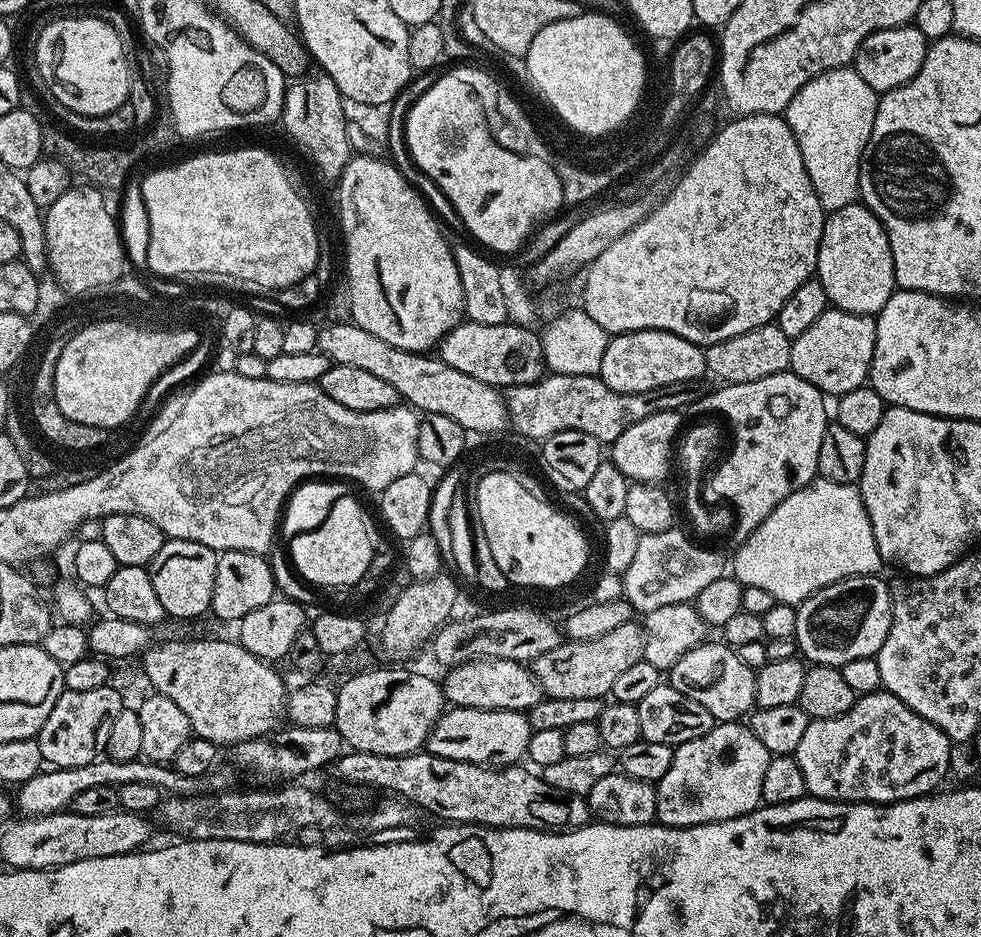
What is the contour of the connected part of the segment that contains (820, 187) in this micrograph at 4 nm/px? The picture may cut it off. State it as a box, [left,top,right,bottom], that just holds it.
[782,66,877,213]

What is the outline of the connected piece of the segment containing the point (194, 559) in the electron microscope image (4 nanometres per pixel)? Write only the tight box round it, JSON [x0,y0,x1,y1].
[146,538,217,620]

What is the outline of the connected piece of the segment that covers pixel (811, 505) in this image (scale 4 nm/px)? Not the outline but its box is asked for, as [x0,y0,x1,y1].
[730,478,882,606]

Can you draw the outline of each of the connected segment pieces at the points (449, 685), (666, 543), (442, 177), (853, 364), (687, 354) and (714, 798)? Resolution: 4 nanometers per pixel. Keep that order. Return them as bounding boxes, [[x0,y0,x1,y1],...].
[[442,660,545,713],[622,530,726,614],[404,74,566,253],[790,307,876,398],[599,330,708,394],[656,722,772,828]]

